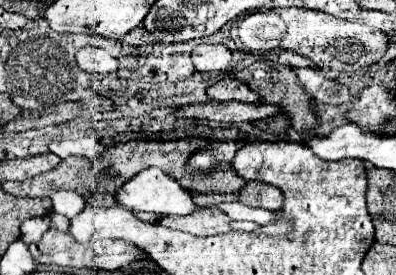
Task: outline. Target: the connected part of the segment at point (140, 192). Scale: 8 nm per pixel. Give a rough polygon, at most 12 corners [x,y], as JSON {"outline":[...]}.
{"outline":[[145,169],[117,195],[131,211],[187,215],[191,195],[161,169]]}

